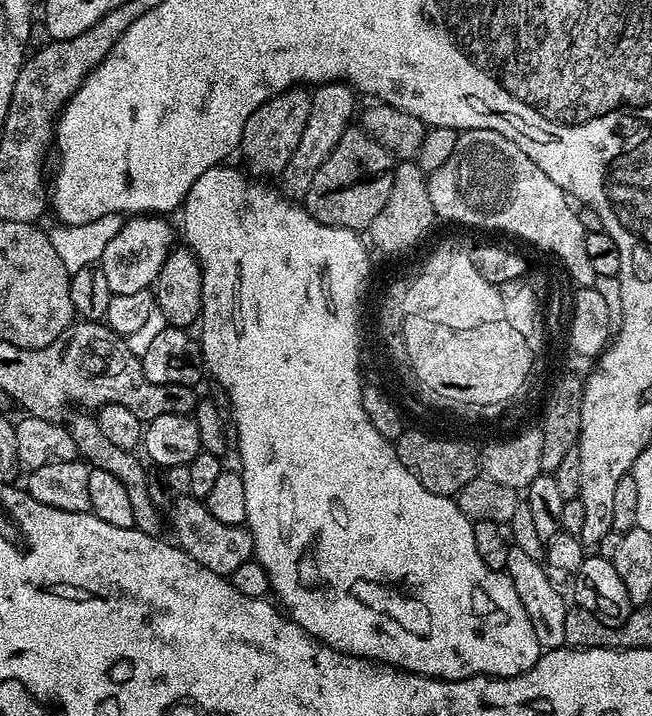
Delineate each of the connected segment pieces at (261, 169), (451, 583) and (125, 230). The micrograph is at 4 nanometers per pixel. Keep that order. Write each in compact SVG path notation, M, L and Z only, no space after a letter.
M300 86L289 88L258 106L258 110L250 114L250 122L246 122L240 139L239 151L244 152L247 171L260 178L272 178L283 172L286 162L290 162L290 154L294 154L302 139L302 130L306 130L306 118L310 118L311 109L311 95Z
M228 167L206 170L206 174L202 174L202 178L198 178L190 188L190 194L182 205L183 243L196 253L202 265L202 310L198 321L200 355L204 358L205 369L216 375L215 383L228 393L230 416L238 426L235 443L240 447L238 471L242 486L246 486L246 527L252 533L254 558L266 570L274 596L276 592L275 599L303 632L338 652L347 652L349 656L362 656L366 660L412 672L415 676L431 676L434 680L521 676L538 662L542 649L534 634L534 626L530 626L526 606L522 606L518 598L518 590L514 590L508 575L490 570L486 562L482 562L478 549L474 547L473 521L462 514L455 499L430 494L430 490L426 490L426 486L422 486L422 482L402 466L393 441L374 430L374 422L370 422L362 406L362 372L356 367L356 348L360 338L357 303L362 294L356 287L359 286L358 276L370 264L370 257L363 242L356 237L359 235L351 228L335 228L318 222L303 207L286 198L279 187L271 188L268 185L271 183L257 182L251 175Z
M156 216L125 219L118 234L102 250L98 263L102 274L106 274L106 283L110 285L112 295L135 294L143 288L152 288L158 278L158 270L162 270L162 262L166 262L168 257L170 245L173 243L171 240L171 226Z

